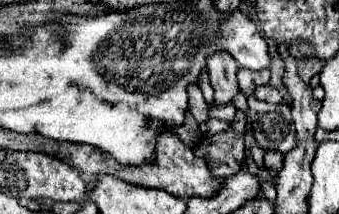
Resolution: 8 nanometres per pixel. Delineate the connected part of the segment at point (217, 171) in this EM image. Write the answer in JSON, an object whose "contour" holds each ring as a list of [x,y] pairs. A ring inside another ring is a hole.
{"contour":[[[237,109],[235,119],[227,131],[205,137],[193,151],[209,163],[209,171],[213,177],[229,177],[241,169],[241,163],[245,159],[243,135],[245,115],[241,109]]]}

